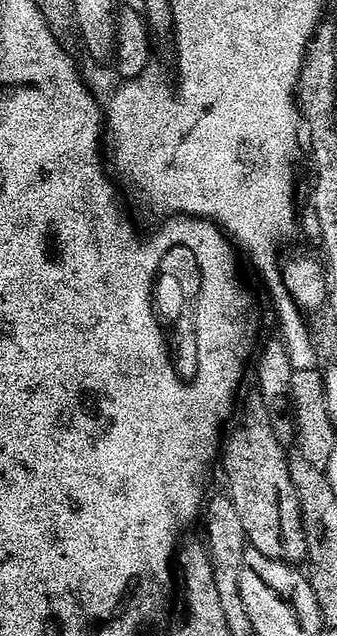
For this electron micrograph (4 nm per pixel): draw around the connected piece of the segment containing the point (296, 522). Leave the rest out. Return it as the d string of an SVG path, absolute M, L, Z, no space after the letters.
M251 395L247 399L238 426L230 434L228 433L225 434L220 445L220 465L222 461L222 473L226 476L225 492L234 505L236 515L240 515L240 523L246 532L249 548L277 561L301 562L306 556L306 536L302 526L300 499L296 495L296 487L292 487L287 450L278 442L278 437L274 434L271 414L262 406L261 397Z

